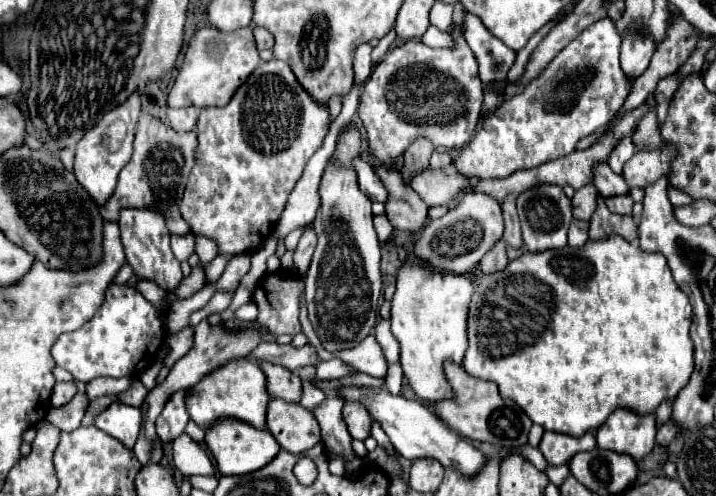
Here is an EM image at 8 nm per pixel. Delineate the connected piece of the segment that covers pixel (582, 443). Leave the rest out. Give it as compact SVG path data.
M544 432L538 448L550 466L560 466L560 464L568 464L574 454L592 450L594 446L596 446L596 438L592 432L586 432L580 438L568 438L568 434Z

